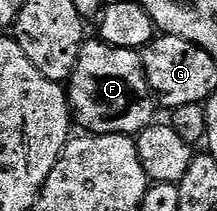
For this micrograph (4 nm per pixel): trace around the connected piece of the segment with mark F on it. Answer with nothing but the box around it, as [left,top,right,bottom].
[65,38,157,137]

